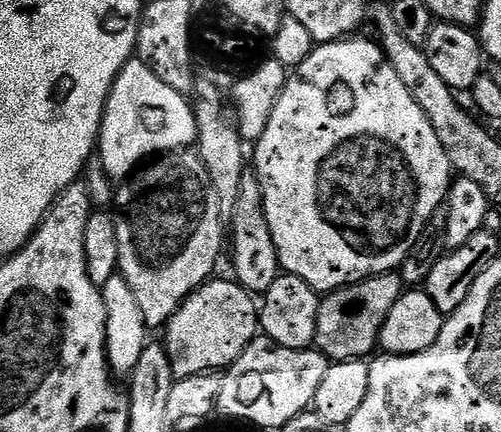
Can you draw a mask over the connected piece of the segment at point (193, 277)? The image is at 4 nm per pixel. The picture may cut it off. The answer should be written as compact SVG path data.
M191 149L169 151L160 154L155 162L147 165L152 167L144 166L126 181L120 182L114 192L113 203L115 207L123 207L117 211L118 218L115 220L119 250L118 274L123 276L129 289L133 289L133 297L148 328L163 329L179 312L180 305L216 274L215 262L219 254L225 251L225 225L221 221L213 181L209 181L209 173L198 153Z

